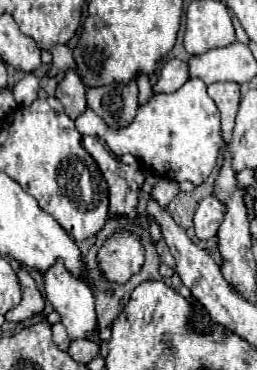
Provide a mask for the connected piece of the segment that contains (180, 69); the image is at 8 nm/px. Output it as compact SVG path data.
M177 58L165 60L163 66L161 66L161 72L159 72L159 82L153 86L153 92L155 94L159 94L159 92L175 92L187 80L189 80L189 66L187 66L187 62L177 60Z

